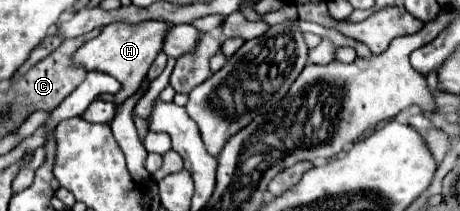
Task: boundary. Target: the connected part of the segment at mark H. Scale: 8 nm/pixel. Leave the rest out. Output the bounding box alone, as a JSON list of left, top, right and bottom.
[72,20,168,112]

